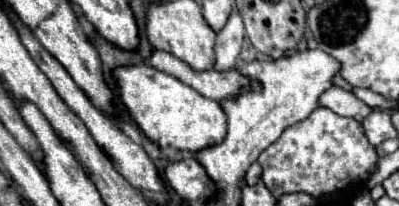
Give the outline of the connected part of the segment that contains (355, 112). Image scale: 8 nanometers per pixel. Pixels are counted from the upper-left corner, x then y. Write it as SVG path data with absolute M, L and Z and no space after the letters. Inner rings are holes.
M328 88L322 96L320 96L320 106L330 108L332 112L336 112L338 116L346 116L346 118L354 118L358 122L362 122L372 108L366 106L362 100L358 100L352 92L346 92L342 88Z

